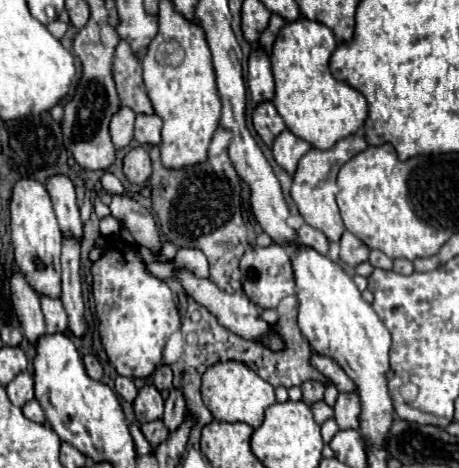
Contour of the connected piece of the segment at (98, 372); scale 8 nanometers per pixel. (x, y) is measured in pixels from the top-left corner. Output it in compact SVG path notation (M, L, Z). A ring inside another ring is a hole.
M84 355L84 367L86 367L86 373L88 373L92 379L102 379L104 367L100 365L100 361L98 361L94 355Z

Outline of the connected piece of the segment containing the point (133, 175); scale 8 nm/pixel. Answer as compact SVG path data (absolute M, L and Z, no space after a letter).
M134 147L124 157L124 175L130 183L144 183L152 175L150 155L144 147Z

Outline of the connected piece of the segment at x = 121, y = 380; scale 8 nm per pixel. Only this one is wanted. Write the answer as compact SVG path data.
M116 377L116 393L122 399L126 399L126 401L132 403L136 399L136 395L138 395L138 389L136 389L136 385L134 385L132 379L128 379L128 377Z

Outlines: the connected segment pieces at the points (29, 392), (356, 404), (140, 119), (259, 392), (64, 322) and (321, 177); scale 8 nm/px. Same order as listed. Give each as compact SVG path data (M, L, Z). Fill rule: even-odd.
M20 373L16 375L8 385L6 385L6 393L10 397L10 401L16 407L24 407L28 401L34 399L34 379L30 373Z
M340 393L334 405L334 419L340 429L358 429L360 401L356 393Z
M136 115L136 135L134 139L140 145L158 145L160 143L162 119L158 115Z
M238 361L216 363L204 373L204 377L202 377L202 399L204 399L204 405L210 409L210 413L214 415L214 419L228 421L228 423L242 421L254 429L262 425L264 411L276 403L274 387L268 381L260 379L244 363L238 363Z
M40 295L40 303L42 303L44 319L46 319L46 333L58 333L58 331L64 333L68 329L68 317L66 317L62 301L58 297Z
M350 135L346 139L340 139L332 149L328 151L320 151L320 149L310 149L302 159L300 159L300 165L294 173L294 183L292 183L292 199L300 211L300 215L304 217L304 221L322 231L330 243L338 243L342 233L344 233L344 223L342 223L342 217L338 213L338 205L334 201L334 195L338 191L338 185L336 185L336 175L340 171L340 167L344 163L348 163L352 157L356 157L360 151L364 151L368 147L364 135Z

